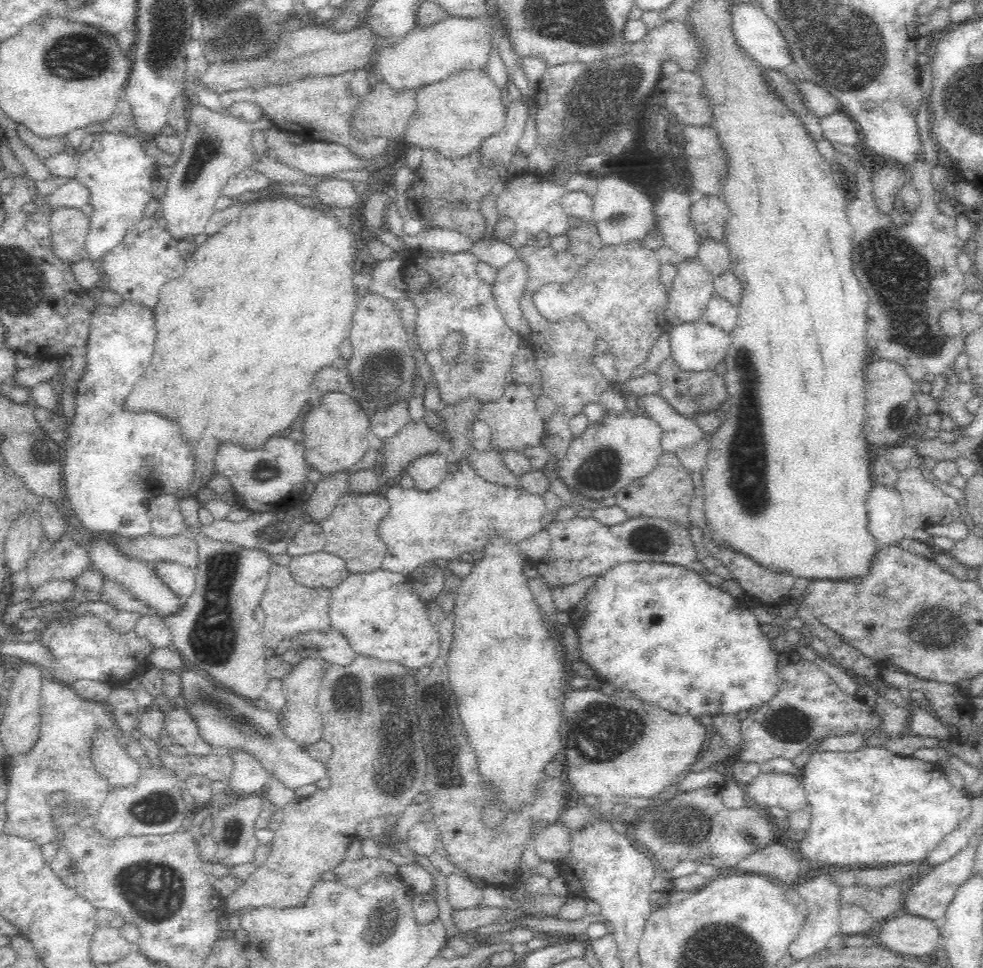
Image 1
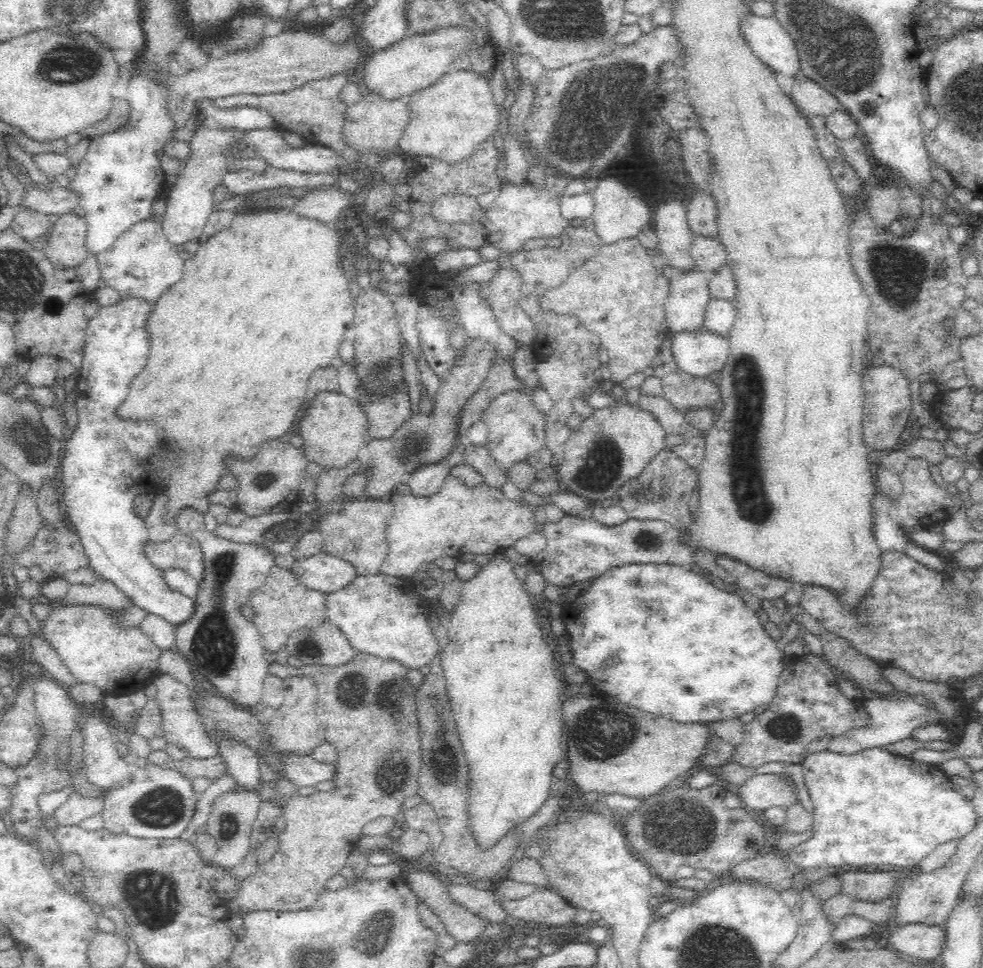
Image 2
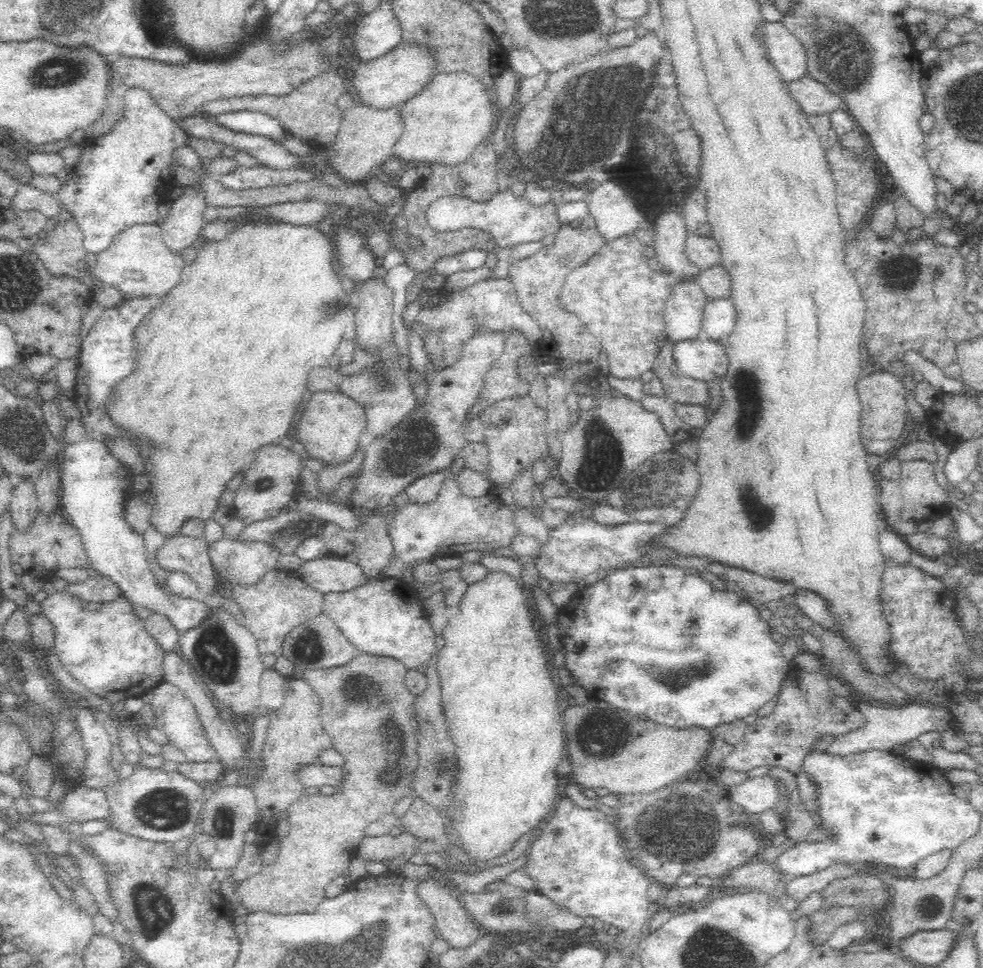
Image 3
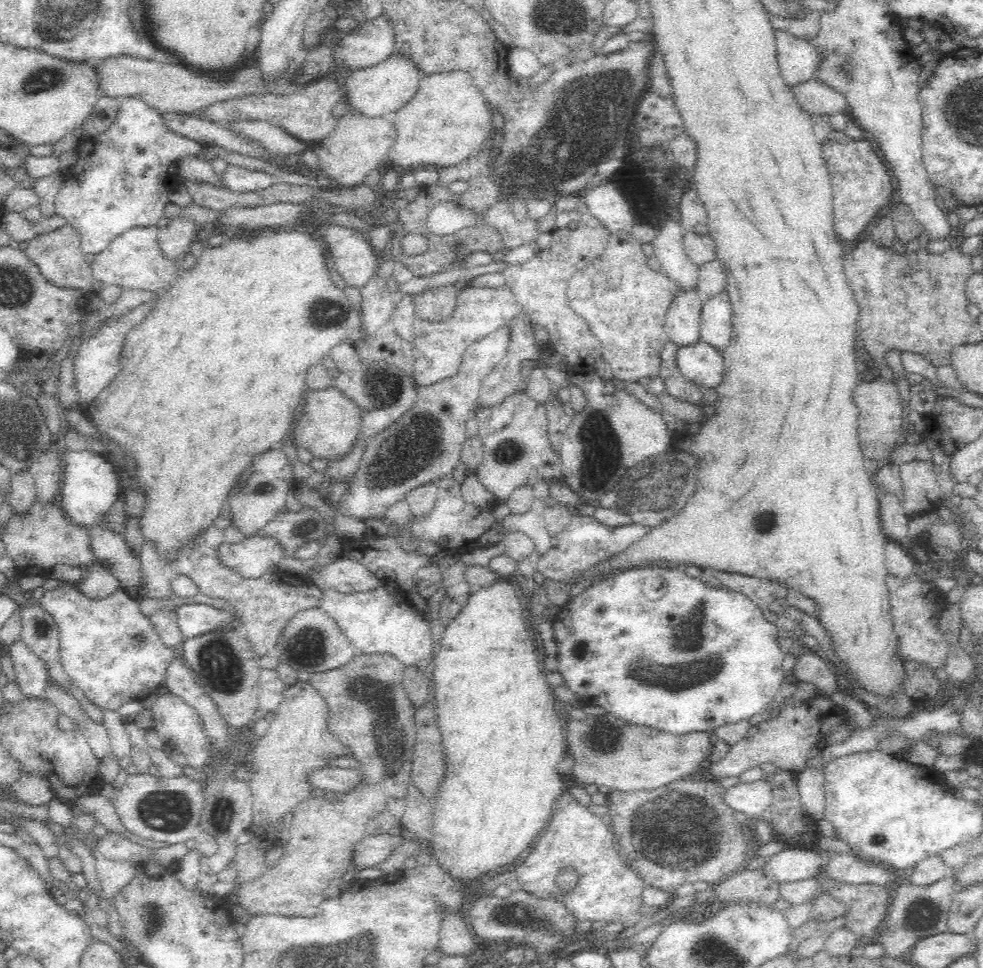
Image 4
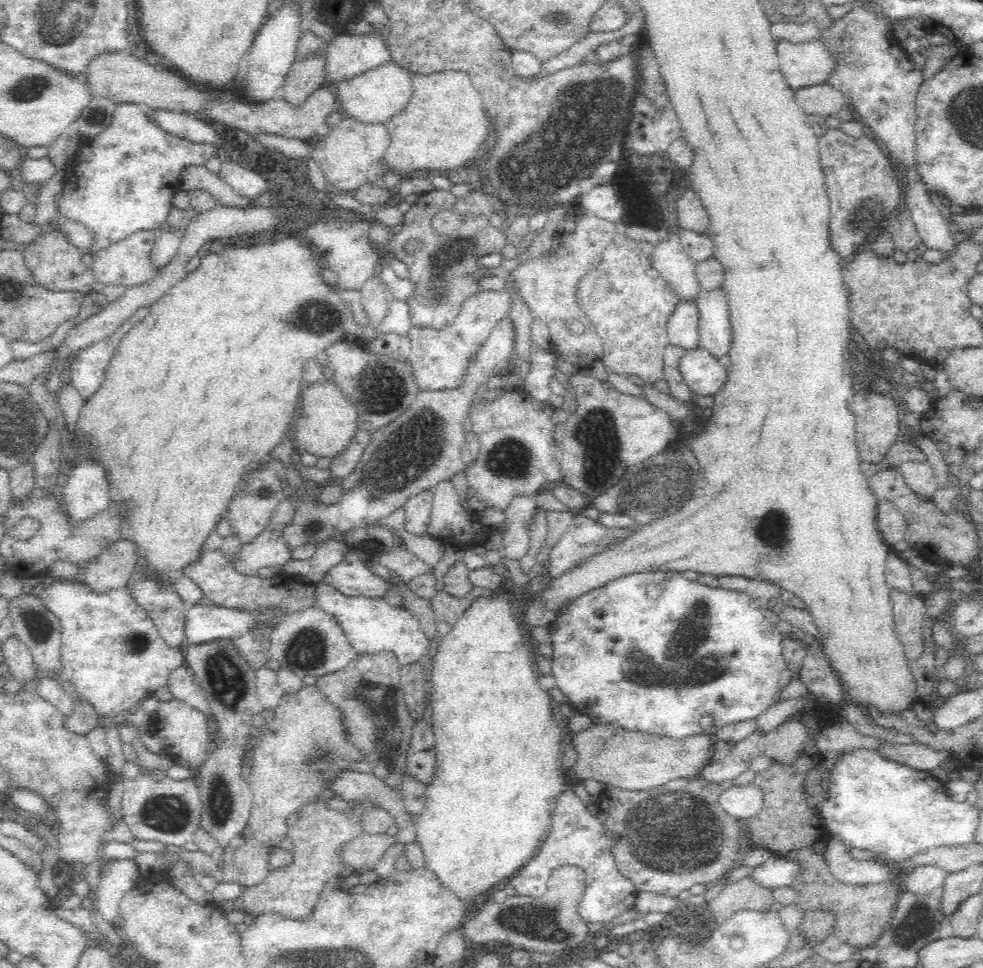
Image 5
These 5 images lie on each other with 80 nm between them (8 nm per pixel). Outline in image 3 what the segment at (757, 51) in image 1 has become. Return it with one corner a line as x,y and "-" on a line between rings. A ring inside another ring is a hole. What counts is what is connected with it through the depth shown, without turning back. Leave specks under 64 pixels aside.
766,24
766,40
771,61
782,78
793,83
809,74
808,49
783,24

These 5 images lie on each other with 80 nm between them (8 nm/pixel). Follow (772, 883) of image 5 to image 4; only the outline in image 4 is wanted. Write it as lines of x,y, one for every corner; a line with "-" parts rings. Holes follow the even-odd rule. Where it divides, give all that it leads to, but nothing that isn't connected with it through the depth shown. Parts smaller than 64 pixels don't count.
784,849
766,860
766,866
760,868
762,880
780,884
806,880
806,874
818,870
820,862
826,867
828,856
824,850
814,853
802,852
800,849

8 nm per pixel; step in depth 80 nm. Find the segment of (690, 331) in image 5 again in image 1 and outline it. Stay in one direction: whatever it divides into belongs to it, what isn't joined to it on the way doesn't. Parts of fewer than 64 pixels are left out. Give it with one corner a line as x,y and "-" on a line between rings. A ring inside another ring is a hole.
677,265
665,308
670,328
704,322
706,306
714,292
713,277
702,265

